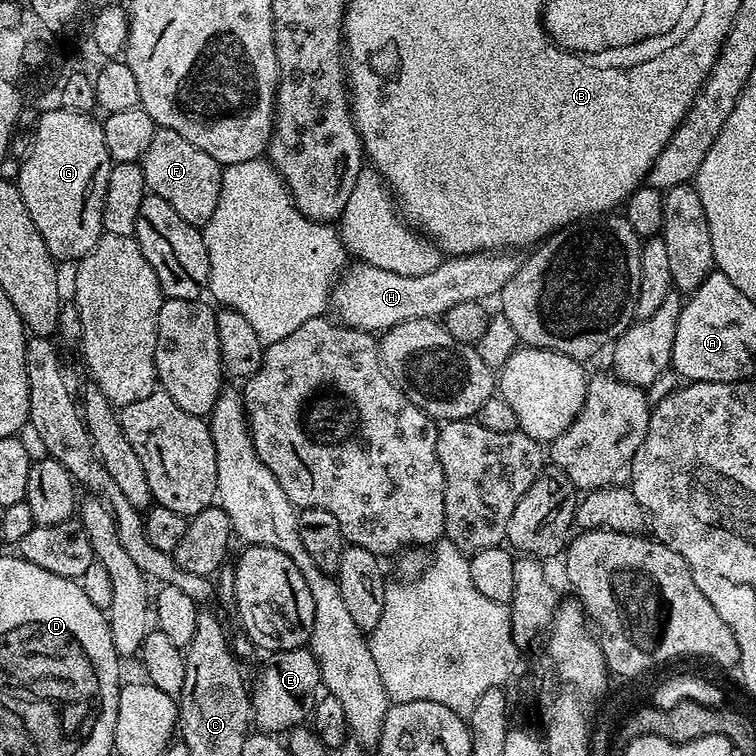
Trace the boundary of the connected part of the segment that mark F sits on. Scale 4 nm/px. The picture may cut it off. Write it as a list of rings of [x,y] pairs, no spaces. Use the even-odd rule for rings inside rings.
[[[157,127],[154,138],[146,150],[142,161],[144,169],[144,186],[151,195],[162,198],[178,210],[186,222],[202,226],[214,214],[222,194],[222,174],[224,168],[206,150],[186,142],[182,134],[169,128]]]

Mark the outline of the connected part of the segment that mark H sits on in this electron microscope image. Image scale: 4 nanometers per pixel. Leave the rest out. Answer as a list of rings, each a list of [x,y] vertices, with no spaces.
[[[485,250],[483,252],[472,252],[469,256],[454,256],[441,259],[436,269],[418,277],[406,277],[404,274],[394,274],[389,270],[379,269],[378,266],[356,262],[347,269],[337,280],[335,288],[332,289],[330,297],[331,307],[336,307],[335,315],[339,323],[347,324],[350,328],[357,328],[363,332],[383,334],[388,329],[398,326],[402,322],[411,320],[436,320],[443,317],[444,313],[462,302],[488,302],[492,296],[499,297],[500,291],[518,274],[522,256],[516,250]]]

